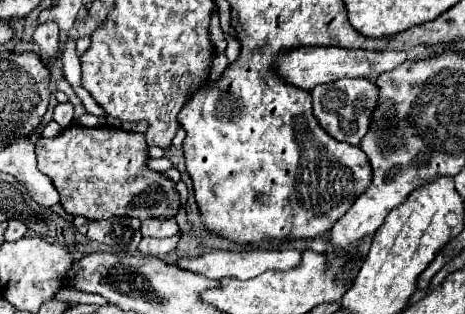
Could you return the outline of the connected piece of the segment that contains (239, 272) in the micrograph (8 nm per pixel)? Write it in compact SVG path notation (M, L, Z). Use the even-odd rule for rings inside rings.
M245 249L245 251L211 251L211 253L203 253L199 257L191 257L191 259L177 259L175 265L179 265L181 269L205 275L209 279L223 279L223 277L235 277L235 279L251 279L257 277L265 271L285 271L285 269L293 269L293 265L299 265L301 261L301 253L295 249Z

